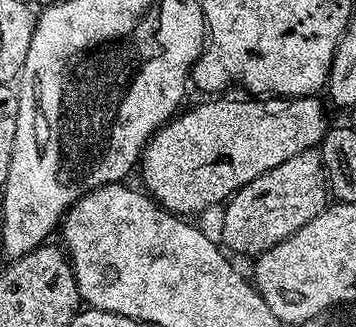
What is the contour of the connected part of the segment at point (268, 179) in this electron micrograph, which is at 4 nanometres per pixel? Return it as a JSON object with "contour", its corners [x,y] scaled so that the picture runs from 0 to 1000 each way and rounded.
{"contour":[[[899,462],[829,471],[829,483],[806,483],[806,495],[772,508],[772,520],[728,532],[728,544],[694,557],[694,569],[643,602],[626,636],[632,664],[621,673],[618,731],[646,774],[680,771],[719,789],[829,716],[829,703],[862,691],[862,679],[896,657],[927,612],[924,557],[913,547]]]}

